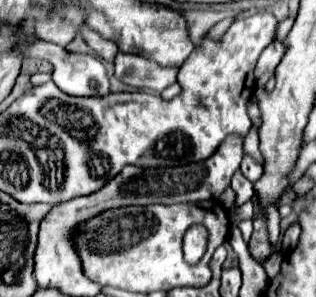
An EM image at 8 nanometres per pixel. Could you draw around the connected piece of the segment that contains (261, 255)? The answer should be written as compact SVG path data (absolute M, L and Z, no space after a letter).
M260 216L260 218L254 220L254 232L252 232L248 250L250 250L250 254L252 254L258 262L262 262L262 260L272 252L272 246L270 246L270 240L268 240L266 216Z

